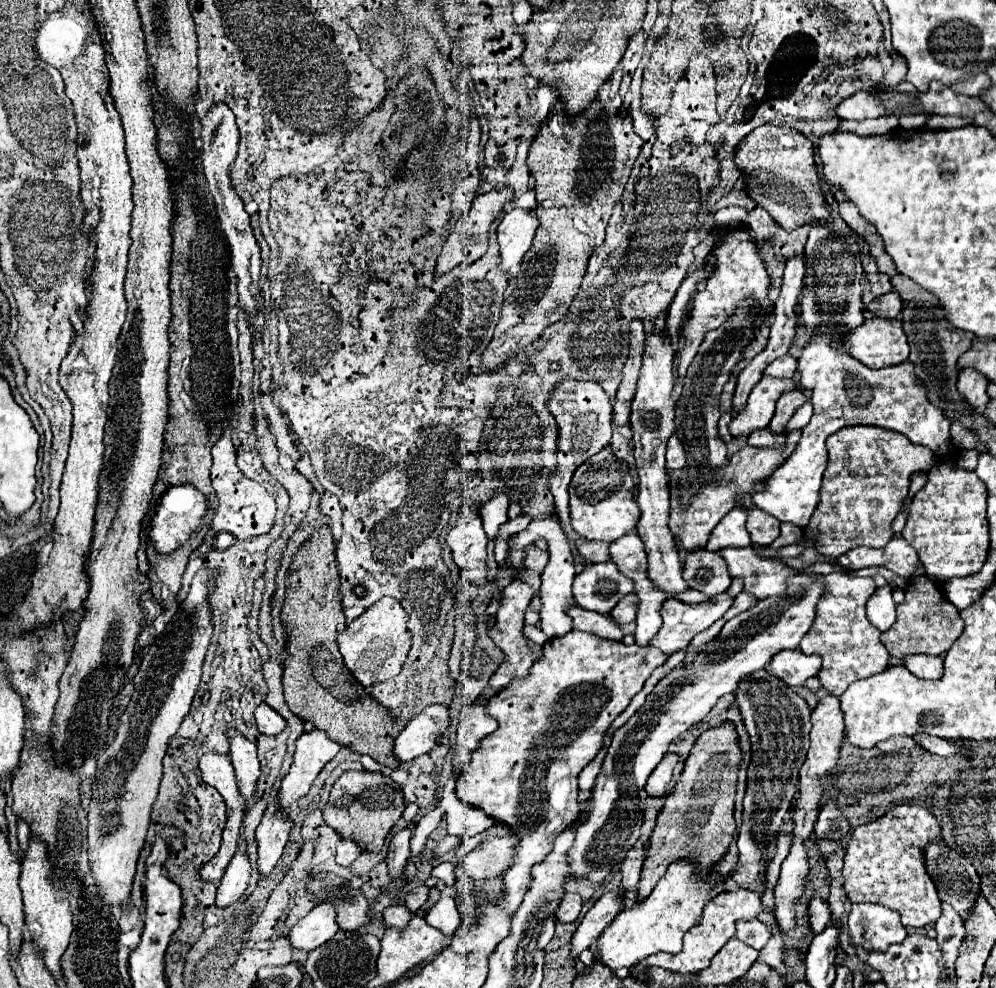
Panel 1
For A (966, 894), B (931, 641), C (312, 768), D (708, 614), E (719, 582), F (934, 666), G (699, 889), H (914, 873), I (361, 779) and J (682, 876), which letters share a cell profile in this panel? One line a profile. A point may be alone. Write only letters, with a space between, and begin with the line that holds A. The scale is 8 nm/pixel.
A
B
C
D
E
F
G J
H
I

